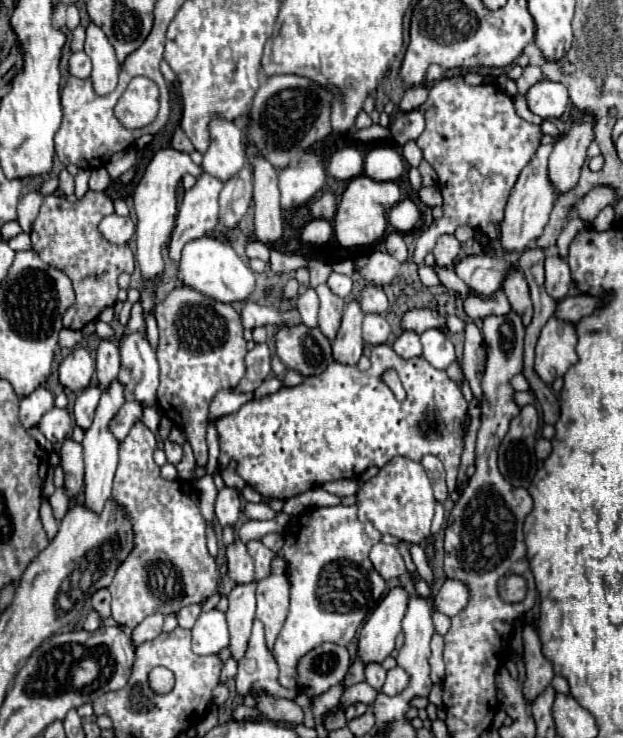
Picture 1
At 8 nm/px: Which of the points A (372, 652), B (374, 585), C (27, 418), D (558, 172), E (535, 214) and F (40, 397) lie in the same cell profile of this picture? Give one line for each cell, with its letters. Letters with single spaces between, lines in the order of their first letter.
A
B
C F
D
E

